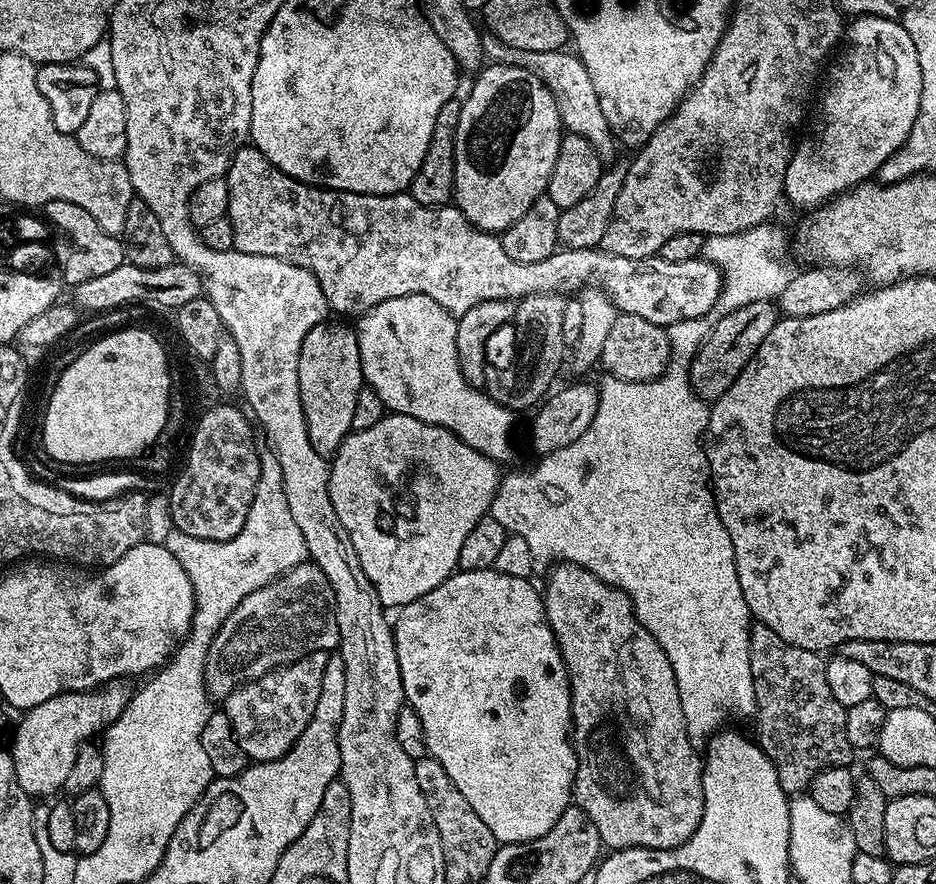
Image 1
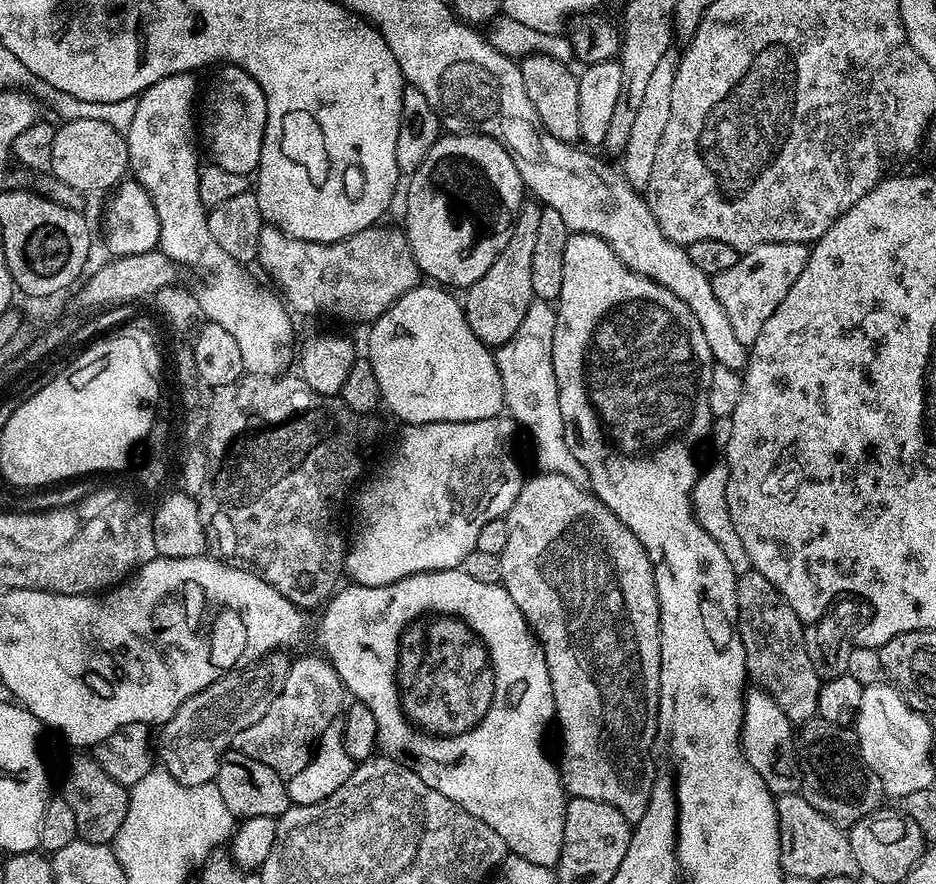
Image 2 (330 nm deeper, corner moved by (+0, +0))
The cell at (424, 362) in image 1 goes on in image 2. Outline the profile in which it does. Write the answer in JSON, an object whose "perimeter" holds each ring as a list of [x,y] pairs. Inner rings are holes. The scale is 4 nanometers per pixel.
{"perimeter":[[[417,286],[396,300],[367,329],[366,359],[374,366],[383,407],[389,408],[405,425],[438,422],[474,422],[505,411],[502,378],[491,347],[479,340],[466,322],[463,303],[440,286]]]}

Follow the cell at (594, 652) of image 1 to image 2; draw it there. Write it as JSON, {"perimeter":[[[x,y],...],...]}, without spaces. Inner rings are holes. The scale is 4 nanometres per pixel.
{"perimeter":[[[540,472],[536,476],[529,475],[511,510],[506,514],[510,526],[510,538],[506,541],[506,550],[499,556],[502,562],[500,575],[502,586],[514,598],[518,610],[528,619],[528,624],[540,642],[540,649],[546,658],[546,670],[550,670],[550,682],[554,694],[555,727],[560,727],[560,740],[564,745],[560,748],[558,767],[560,780],[564,783],[564,791],[569,797],[590,798],[594,802],[606,802],[622,814],[628,823],[635,826],[642,814],[646,814],[646,806],[650,806],[652,787],[656,785],[656,762],[654,759],[654,741],[656,738],[656,714],[658,694],[660,693],[660,603],[658,590],[654,582],[654,570],[642,542],[631,530],[620,521],[615,514],[600,500],[592,495],[587,487],[575,484],[560,472]]]}

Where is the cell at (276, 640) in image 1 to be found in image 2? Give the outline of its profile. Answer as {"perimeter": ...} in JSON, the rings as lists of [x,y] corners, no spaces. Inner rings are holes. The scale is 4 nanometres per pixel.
{"perimeter":[[[273,650],[262,660],[239,670],[229,670],[210,682],[198,694],[179,701],[158,732],[158,752],[164,755],[162,766],[179,784],[202,786],[215,781],[218,766],[229,751],[232,736],[250,722],[258,722],[270,702],[278,698],[286,682],[292,660],[283,651]],[[177,707],[177,708],[176,708]]]}

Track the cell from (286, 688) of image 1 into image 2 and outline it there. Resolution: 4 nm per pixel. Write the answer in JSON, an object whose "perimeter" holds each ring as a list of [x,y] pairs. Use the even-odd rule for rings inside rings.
{"perimeter":[[[323,655],[293,659],[278,698],[270,702],[270,710],[258,722],[250,722],[250,726],[232,736],[231,751],[258,758],[258,762],[270,766],[279,776],[291,778],[306,770],[320,743],[320,735],[337,723],[346,704],[344,696],[346,689],[340,675]]]}

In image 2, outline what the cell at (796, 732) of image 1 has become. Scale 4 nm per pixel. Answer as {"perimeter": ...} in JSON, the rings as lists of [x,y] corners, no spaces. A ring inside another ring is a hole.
{"perimeter":[[[755,570],[736,577],[734,623],[742,642],[747,679],[751,683],[753,680],[757,689],[768,692],[793,725],[799,726],[813,719],[816,716],[822,677],[814,670],[810,654],[806,654],[804,624],[794,614],[794,610],[790,610],[779,590]]]}

